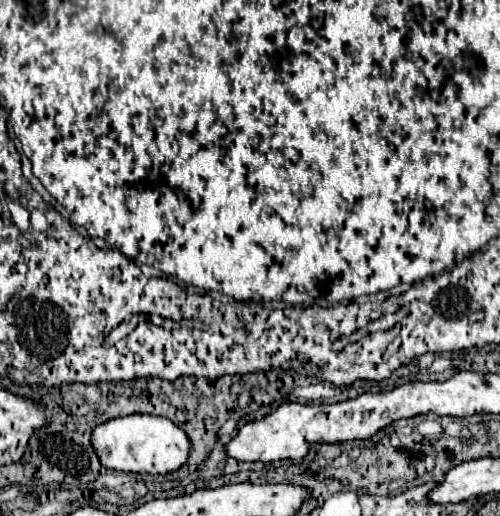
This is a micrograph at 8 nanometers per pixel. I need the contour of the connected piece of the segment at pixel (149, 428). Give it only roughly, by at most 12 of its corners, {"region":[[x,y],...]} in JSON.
{"region":[[162,416],[94,428],[110,470],[168,474],[190,458],[188,434]]}

